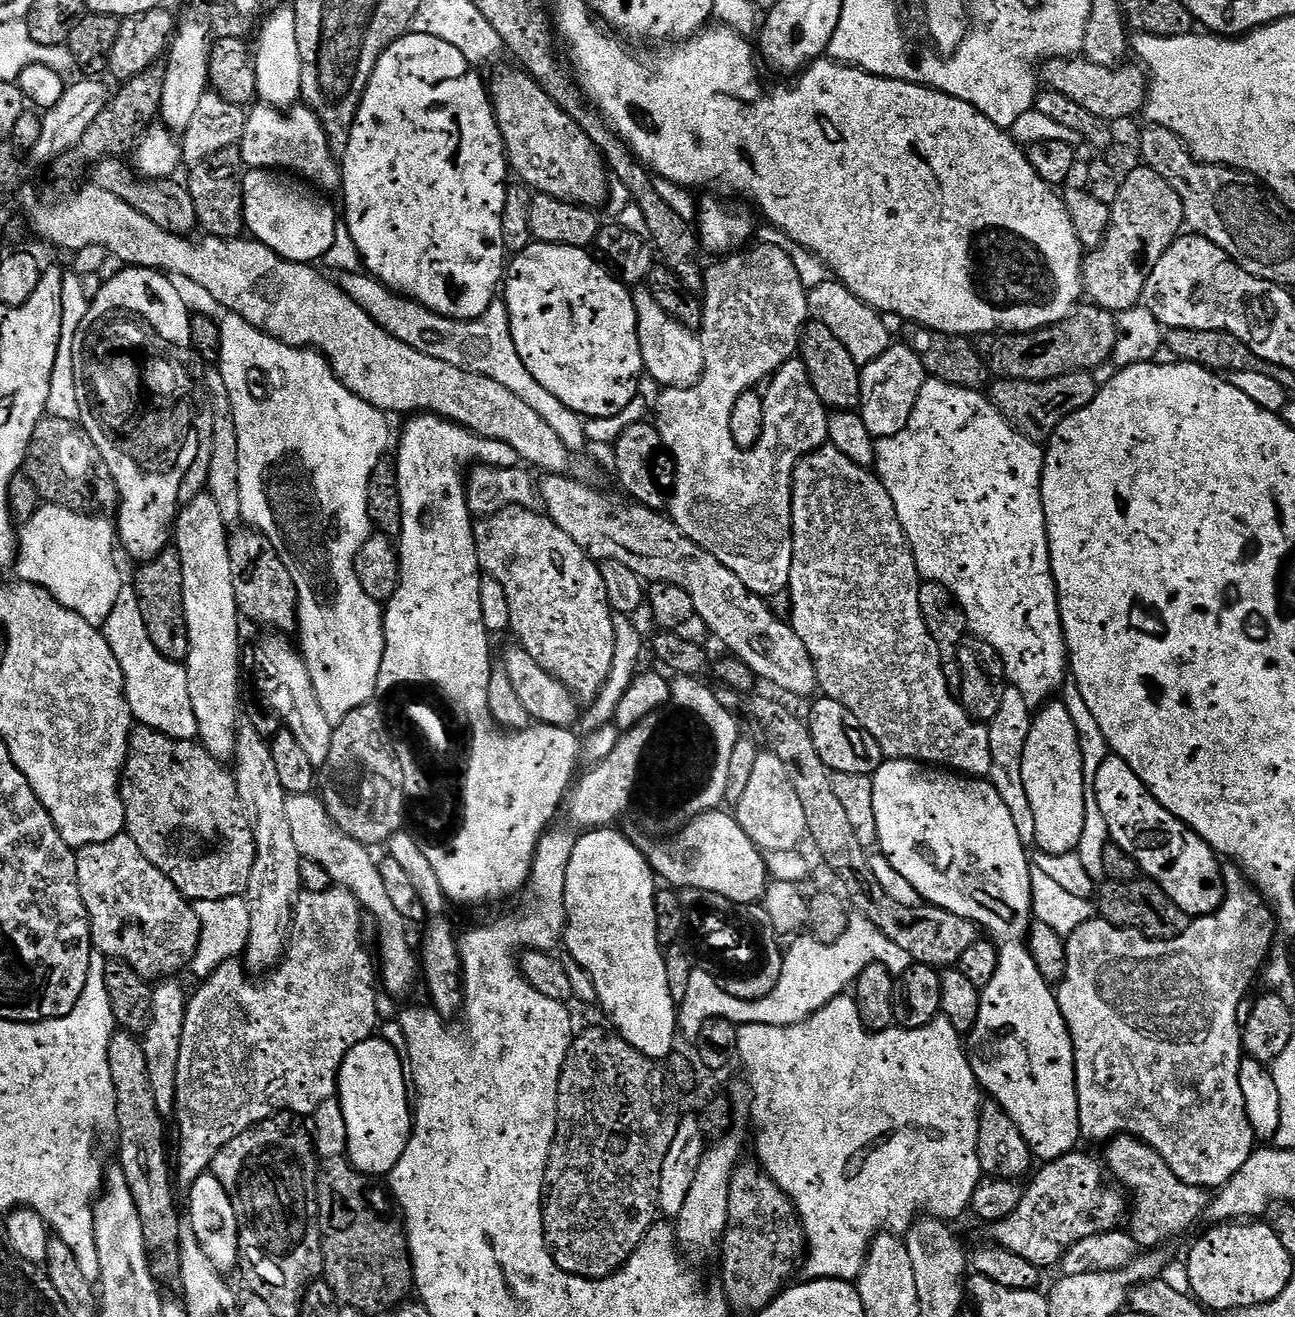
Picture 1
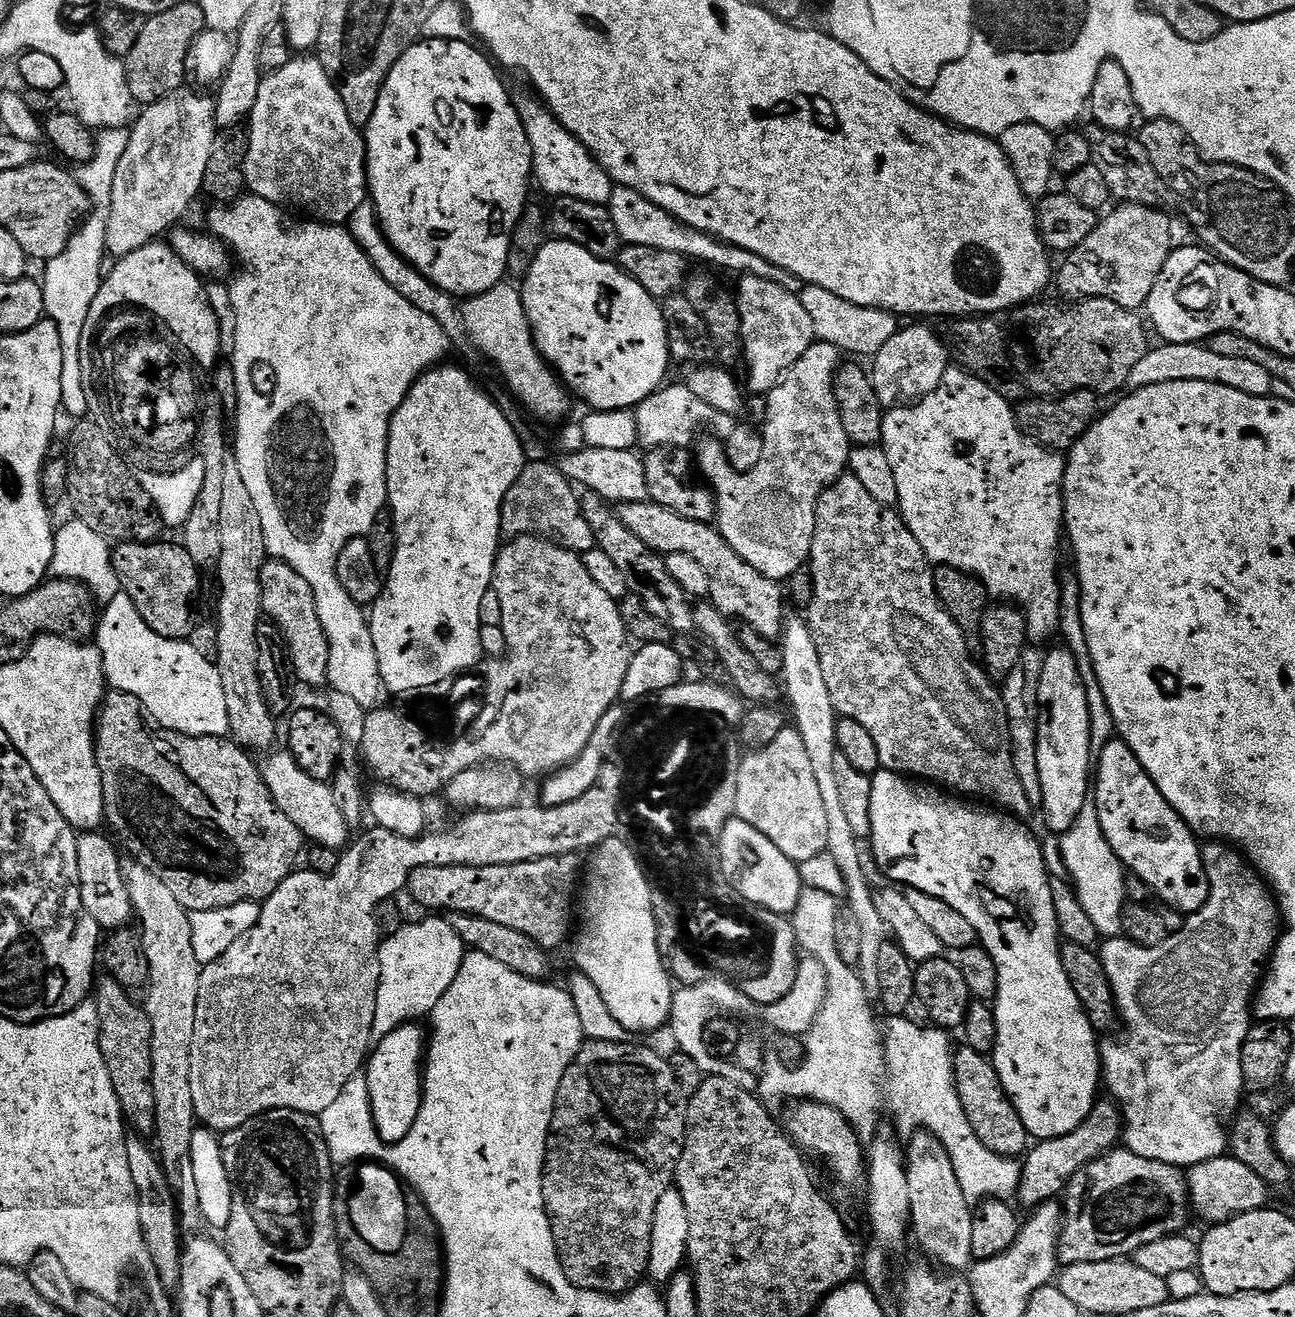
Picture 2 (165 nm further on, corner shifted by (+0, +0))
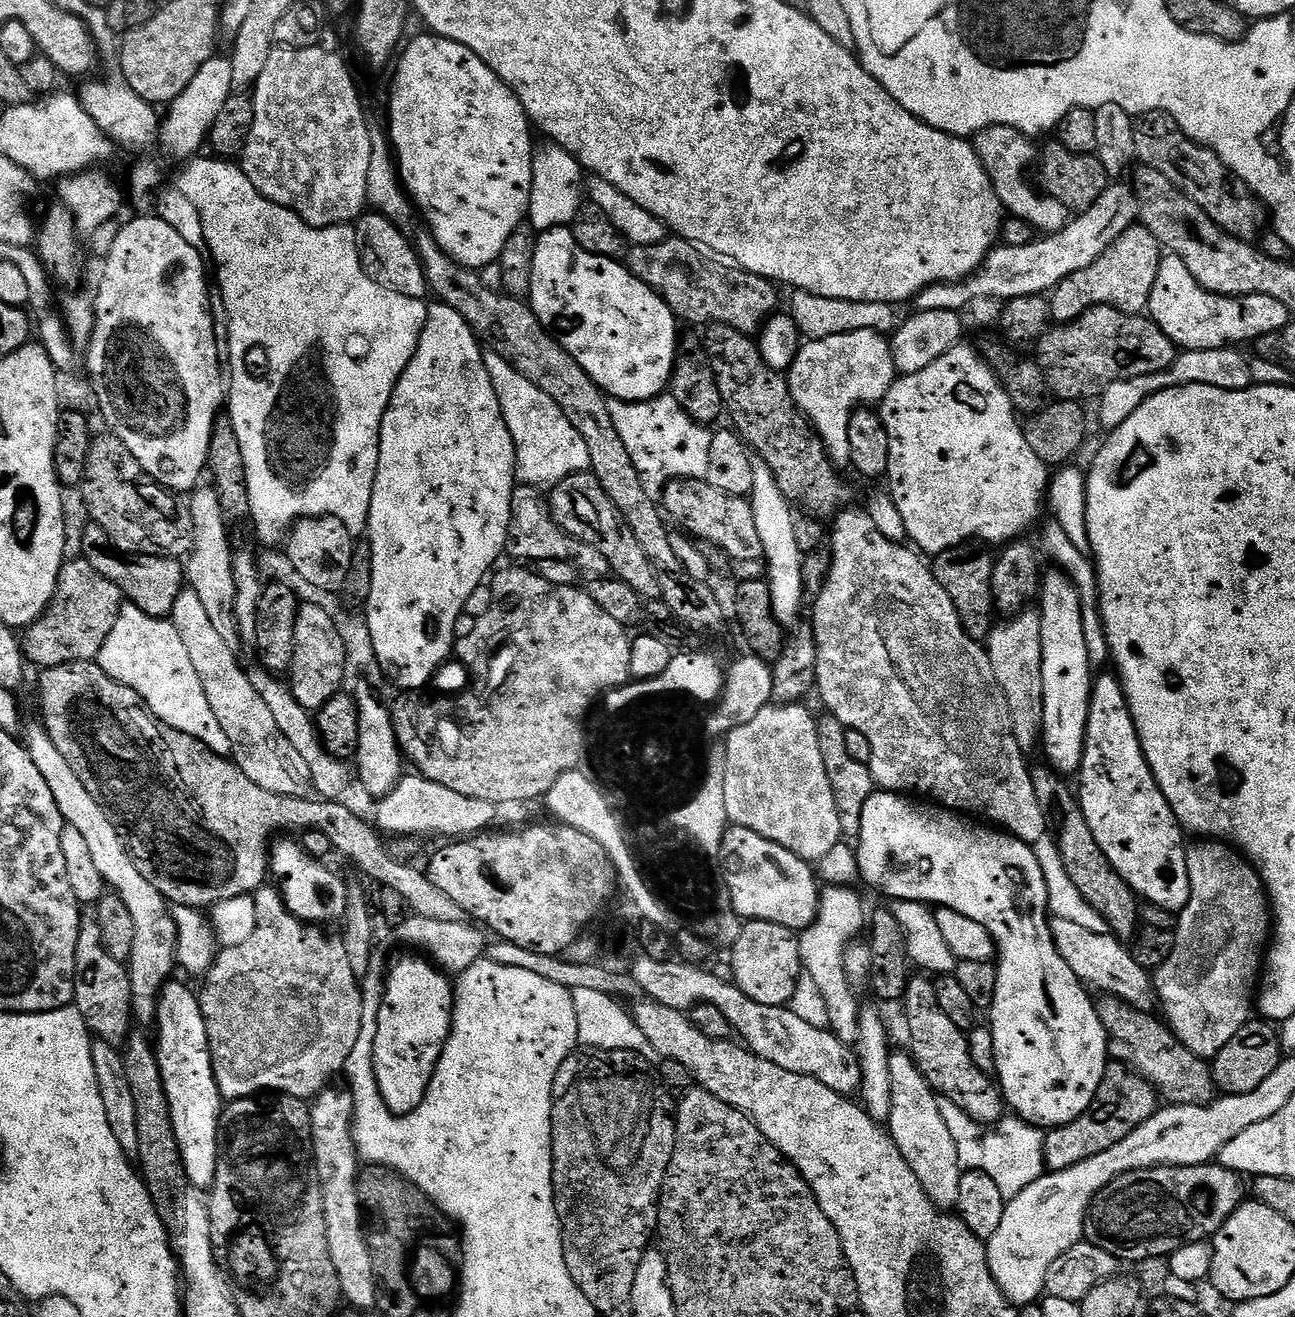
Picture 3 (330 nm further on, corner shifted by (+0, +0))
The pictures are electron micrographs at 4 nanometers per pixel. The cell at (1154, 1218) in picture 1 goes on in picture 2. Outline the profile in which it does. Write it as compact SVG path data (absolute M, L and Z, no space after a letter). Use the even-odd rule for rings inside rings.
M1225 1154L1218 1158L1210 1158L1201 1164L1194 1164L1187 1169L1188 1194L1190 1208L1205 1220L1205 1225L1224 1224L1247 1212L1269 1207L1270 1189L1268 1184L1250 1170L1250 1166L1238 1162L1235 1156Z

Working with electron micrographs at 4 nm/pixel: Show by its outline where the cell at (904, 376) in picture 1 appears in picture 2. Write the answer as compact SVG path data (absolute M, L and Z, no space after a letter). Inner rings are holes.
M923 323L909 324L912 324L909 328L901 327L871 361L870 375L874 394L878 394L878 402L884 410L907 408L917 400L934 394L950 367L948 351L939 335L933 329L931 332L930 329L923 328L920 325Z

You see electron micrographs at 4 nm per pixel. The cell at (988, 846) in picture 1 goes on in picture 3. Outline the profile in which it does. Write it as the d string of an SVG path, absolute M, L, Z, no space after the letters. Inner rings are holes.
M877 790L872 793L870 798L866 798L866 807L862 810L862 830L858 837L858 863L862 880L865 880L872 888L880 887L886 895L892 896L893 901L917 900L920 904L948 907L950 910L956 910L958 914L964 914L966 918L981 923L989 931L993 942L996 944L996 956L998 957L998 963L996 964L998 990L994 994L994 1002L990 1009L990 1015L992 1015L990 1027L994 1034L995 1075L998 1077L1000 1090L1004 1093L1007 1107L1011 1111L1013 1108L1016 1111L1013 1113L1019 1119L1026 1120L1029 1124L1043 1126L1048 1130L1060 1128L1063 1124L1074 1122L1074 1118L1081 1116L1092 1105L1092 1099L1096 1097L1098 1086L1102 1082L1104 1072L1110 1063L1108 1035L1096 1013L1093 997L1088 997L1089 989L1075 976L1074 970L1071 969L1071 966L1067 964L1065 958L1062 958L1062 954L1056 949L1049 924L1050 913L1048 910L1046 878L1042 874L1042 866L1036 857L1035 847L1019 840L1017 836L1003 830L997 830L992 826L985 826L967 815L951 811L943 806L937 806L935 803L921 802L908 794Z

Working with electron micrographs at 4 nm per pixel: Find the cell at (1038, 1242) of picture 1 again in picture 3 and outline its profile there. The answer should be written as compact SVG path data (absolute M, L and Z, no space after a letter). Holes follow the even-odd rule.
M1219 1163L1199 1164L1185 1168L1147 1168L1127 1172L1112 1180L1092 1199L1084 1223L1084 1240L1106 1250L1116 1260L1145 1260L1171 1257L1183 1244L1208 1242L1246 1200L1246 1184L1241 1173L1221 1168Z

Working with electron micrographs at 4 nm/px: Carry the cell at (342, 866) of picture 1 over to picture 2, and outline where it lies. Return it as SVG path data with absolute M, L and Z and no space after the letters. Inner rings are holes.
M287 750L275 752L262 764L262 771L276 808L282 810L282 814L286 814L286 818L290 818L294 826L298 826L305 841L322 848L343 849L349 843L350 829L346 818L342 818L342 812L338 810L338 802L334 802L333 785L318 778L310 778L310 774L306 774L306 770L302 770L302 766L294 762Z

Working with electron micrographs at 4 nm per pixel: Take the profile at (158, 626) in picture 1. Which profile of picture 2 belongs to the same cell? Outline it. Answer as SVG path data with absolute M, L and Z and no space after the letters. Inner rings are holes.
M117 543L111 549L112 564L116 568L117 576L120 579L123 595L129 596L134 602L134 606L138 606L138 614L142 614L146 626L150 626L150 630L154 630L154 634L158 634L162 638L187 641L191 637L188 635L192 632L192 623L196 620L196 612L192 607L195 606L196 595L200 592L202 568L194 562L190 554L187 553L186 548L179 543L176 543L177 545L160 543Z

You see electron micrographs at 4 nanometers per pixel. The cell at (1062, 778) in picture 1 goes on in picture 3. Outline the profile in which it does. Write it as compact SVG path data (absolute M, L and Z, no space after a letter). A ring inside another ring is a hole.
M1059 570L1045 571L1040 585L1038 611L1040 629L1042 630L1042 686L1044 687L1044 735L1042 748L1048 755L1047 763L1055 768L1061 776L1068 778L1079 773L1080 763L1084 757L1084 739L1088 725L1088 711L1092 701L1094 669L1090 666L1090 654L1086 654L1086 634L1082 631L1082 606L1078 602L1078 590L1065 572Z

